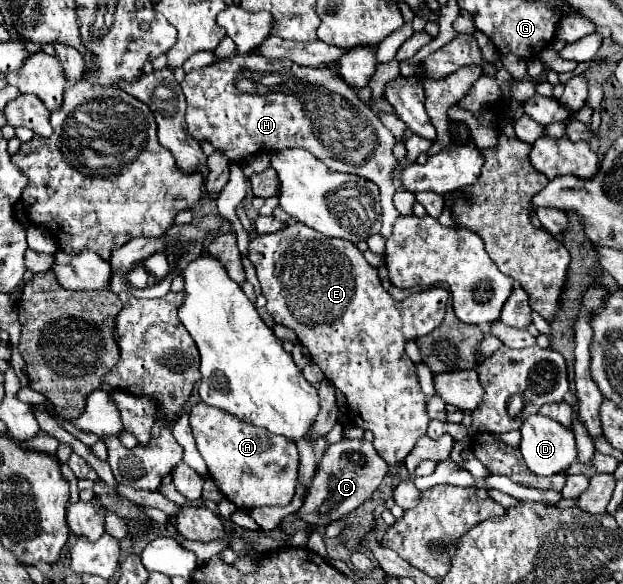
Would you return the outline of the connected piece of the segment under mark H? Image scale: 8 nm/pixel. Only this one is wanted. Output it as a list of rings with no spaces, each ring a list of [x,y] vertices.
[[[233,55],[213,65],[187,73],[185,79],[181,81],[181,91],[187,99],[189,133],[201,143],[205,141],[213,143],[213,147],[225,153],[229,161],[241,163],[243,159],[247,159],[249,155],[257,155],[259,151],[267,153],[289,147],[301,147],[311,151],[333,171],[353,173],[373,181],[381,191],[381,235],[385,239],[389,237],[391,225],[399,217],[399,211],[393,204],[393,193],[395,193],[393,175],[395,169],[399,167],[399,161],[393,157],[393,147],[397,139],[339,75],[333,75],[333,71],[329,69],[303,67],[287,59],[271,61],[261,55]]]

